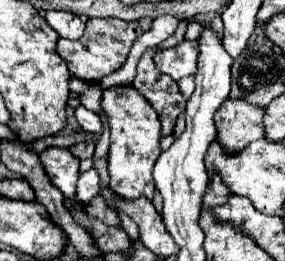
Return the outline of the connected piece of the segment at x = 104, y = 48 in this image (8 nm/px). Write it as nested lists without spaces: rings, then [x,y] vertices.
[[[105,17],[105,19],[89,19],[85,35],[79,41],[69,41],[69,39],[59,39],[57,41],[57,53],[69,63],[69,71],[73,77],[87,81],[87,83],[97,83],[105,75],[115,73],[125,61],[131,45],[139,35],[151,29],[151,19],[139,19],[139,21],[121,21],[115,17]]]

